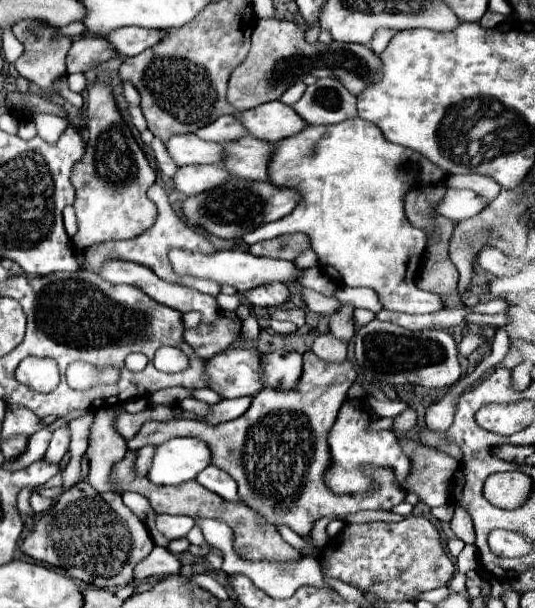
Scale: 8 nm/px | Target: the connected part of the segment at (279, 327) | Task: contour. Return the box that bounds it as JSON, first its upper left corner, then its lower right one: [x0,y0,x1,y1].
[267,321,297,335]

